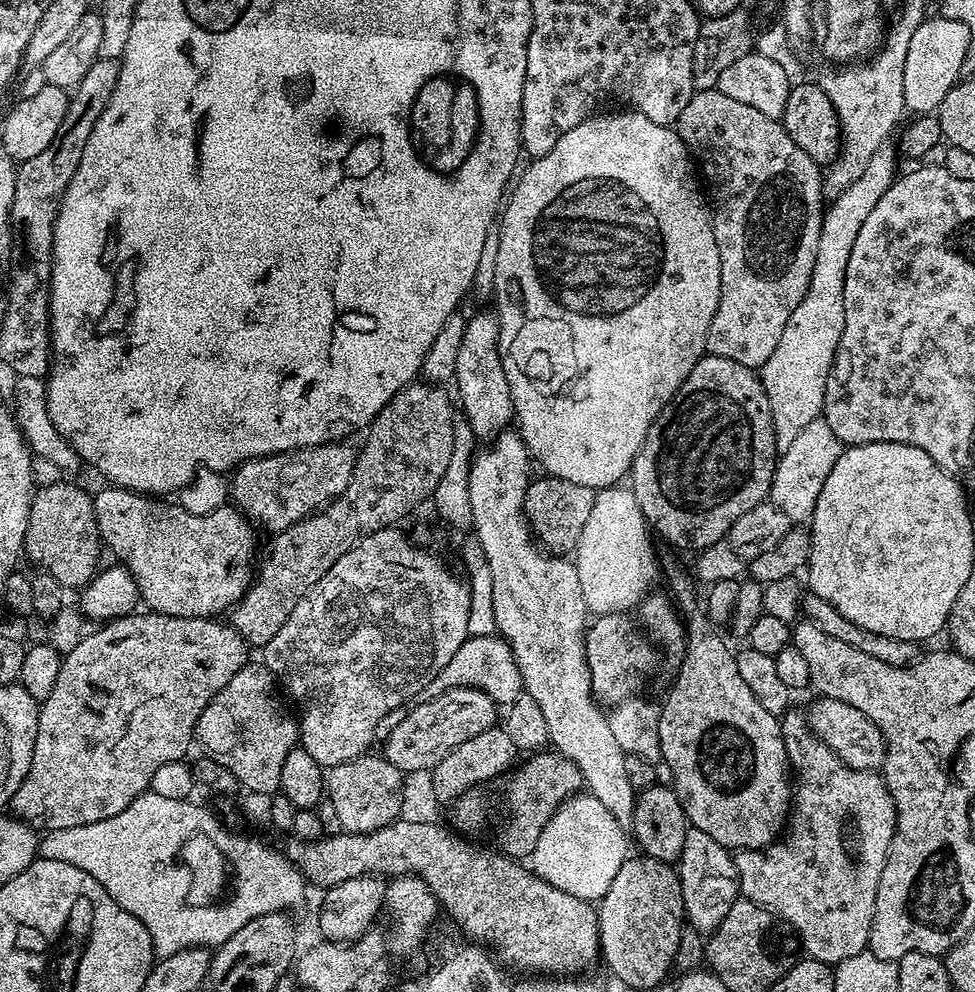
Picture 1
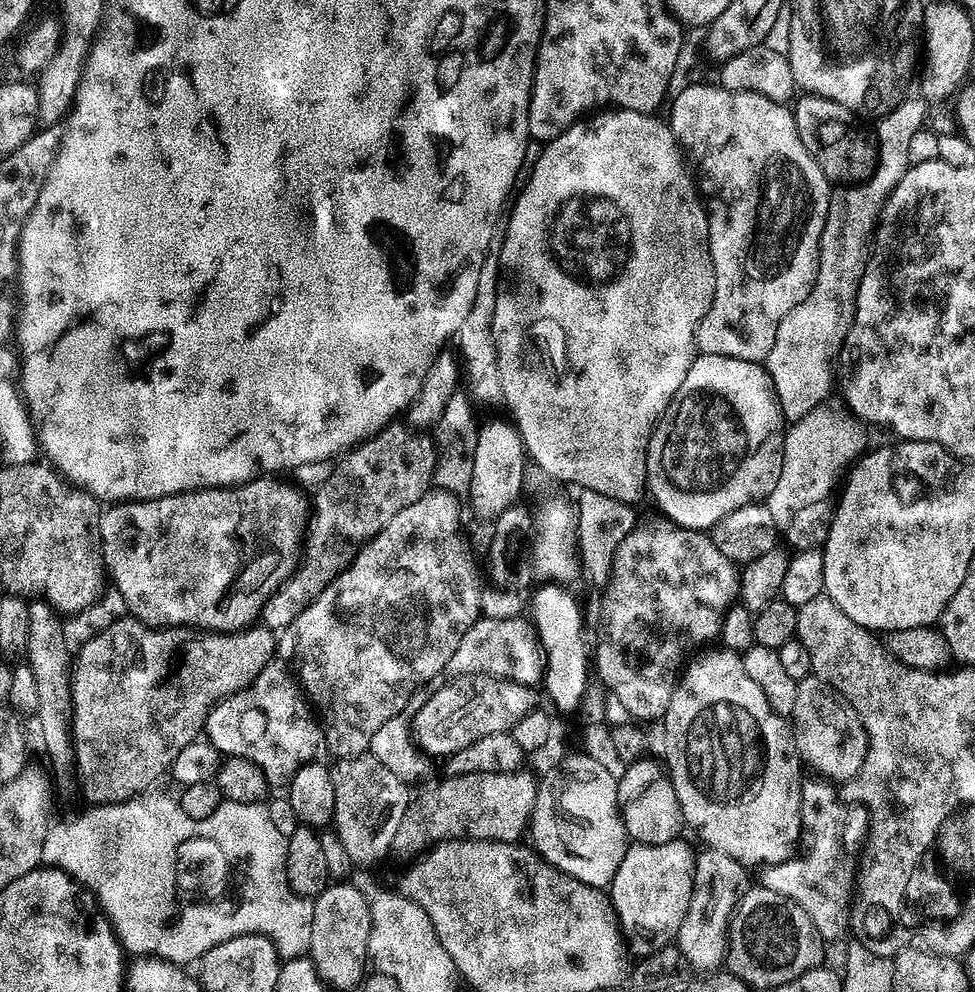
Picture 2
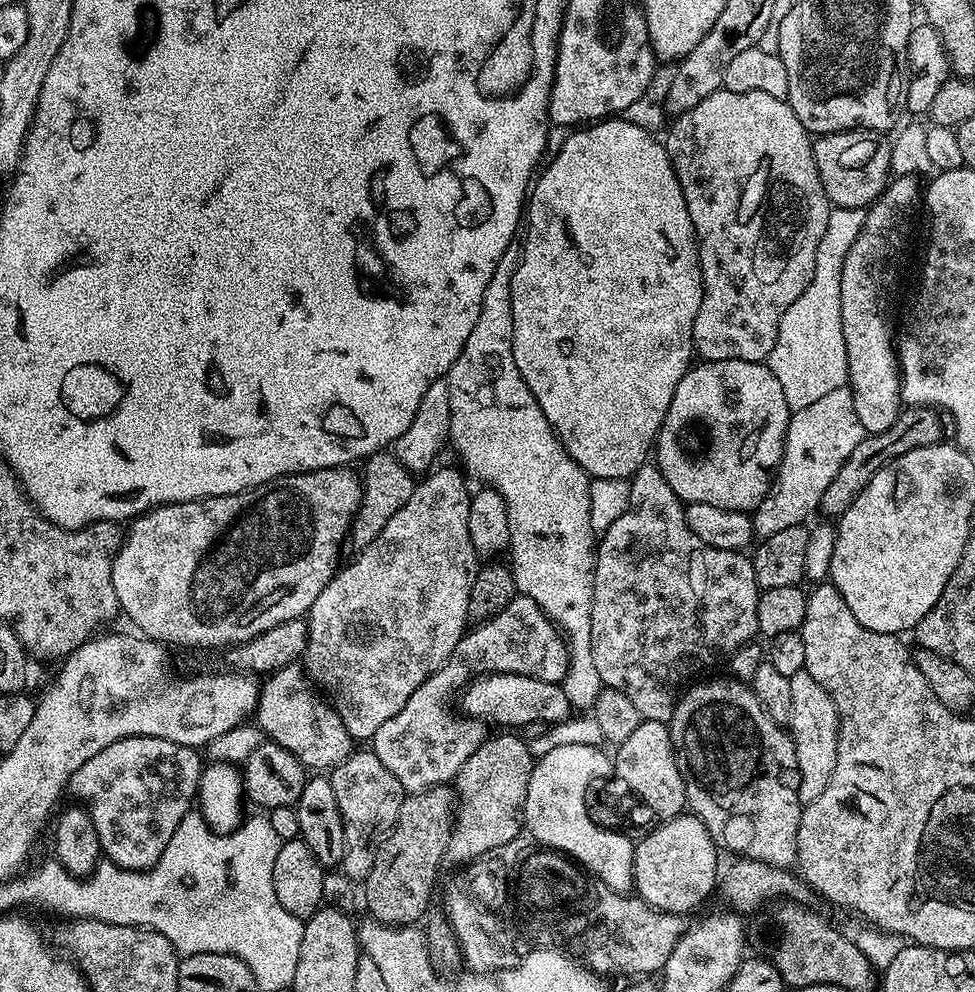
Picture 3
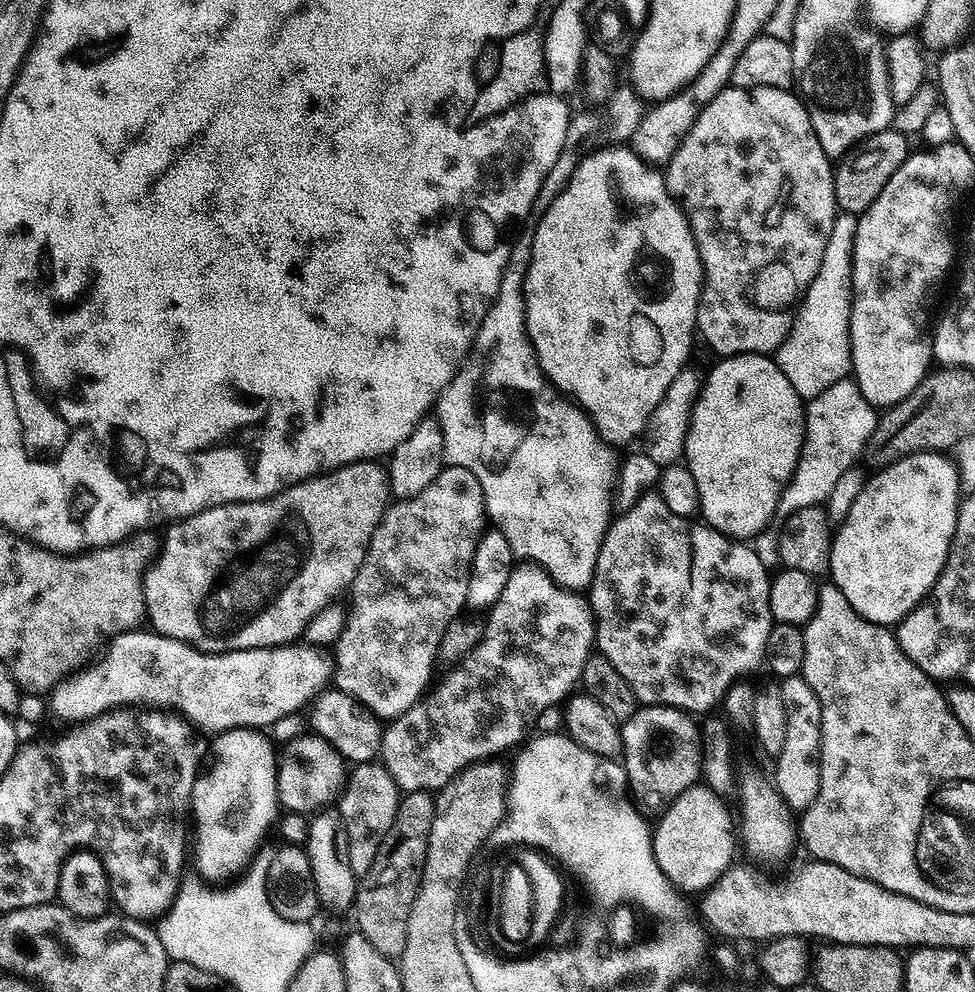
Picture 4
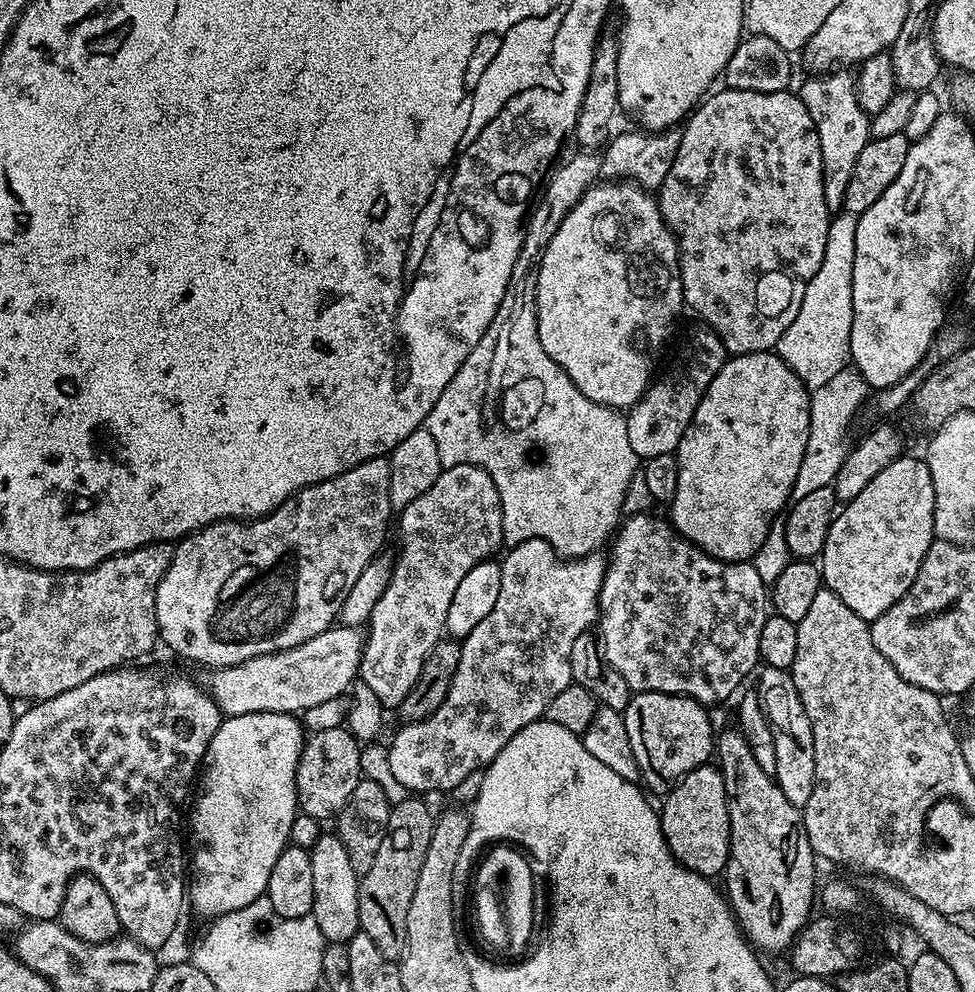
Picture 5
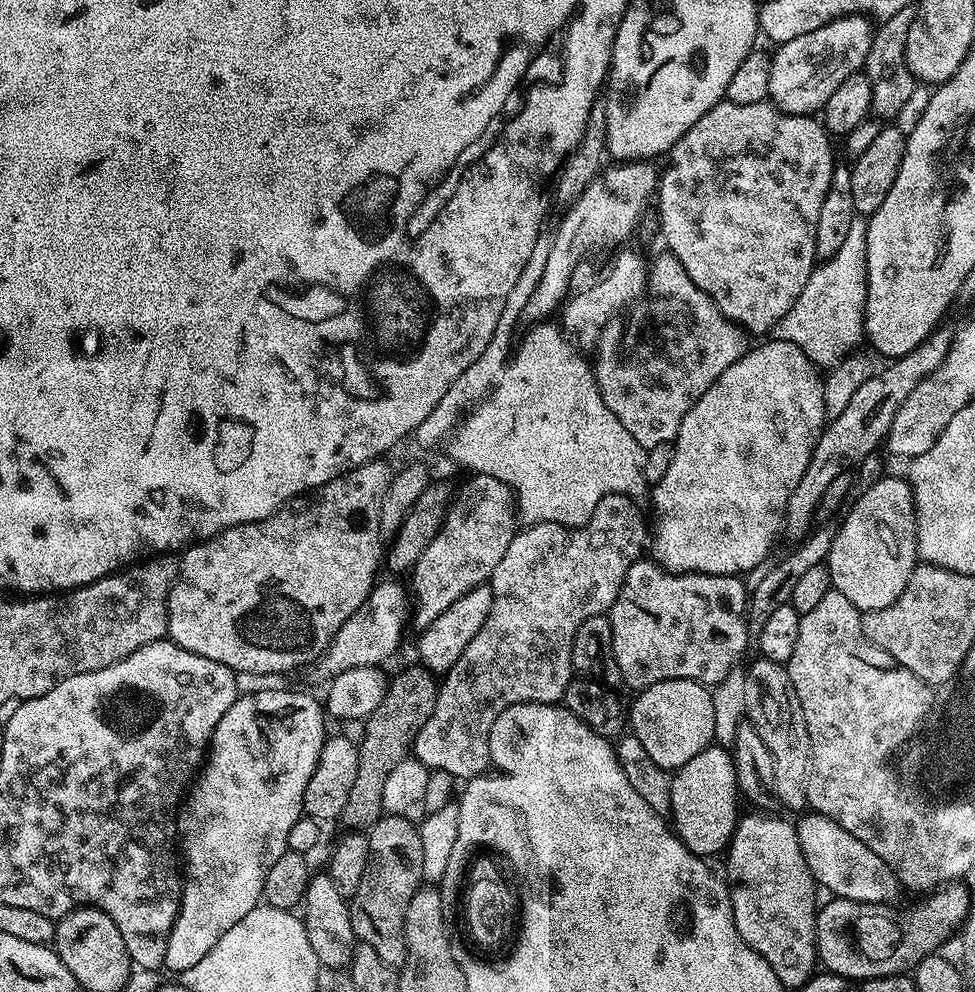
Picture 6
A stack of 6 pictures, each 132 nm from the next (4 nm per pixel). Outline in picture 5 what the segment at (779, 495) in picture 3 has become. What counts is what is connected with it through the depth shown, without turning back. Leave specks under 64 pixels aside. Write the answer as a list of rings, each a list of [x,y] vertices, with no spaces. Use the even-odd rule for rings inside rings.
[[[855,367],[842,369],[826,386],[815,389],[810,396],[810,434],[806,442],[806,454],[802,454],[802,466],[798,466],[798,478],[792,487],[792,500],[806,498],[814,490],[822,490],[833,483],[839,467],[848,456],[850,444],[844,441],[848,436],[848,427],[856,416],[856,411],[870,396],[868,383]]]

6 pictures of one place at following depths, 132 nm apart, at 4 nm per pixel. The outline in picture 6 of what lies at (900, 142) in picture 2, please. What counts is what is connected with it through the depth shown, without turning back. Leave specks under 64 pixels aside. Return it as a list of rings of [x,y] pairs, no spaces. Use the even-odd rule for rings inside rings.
[[[857,218],[850,222],[850,228],[838,252],[828,260],[817,263],[815,267],[813,267],[810,278],[806,282],[802,294],[798,294],[794,306],[790,306],[788,313],[772,327],[771,335],[775,337],[775,339],[785,340],[794,346],[798,346],[798,350],[802,350],[802,354],[806,354],[806,358],[817,366],[823,366],[823,364],[835,366],[839,364],[840,361],[844,359],[846,350],[855,349],[852,347],[854,347],[859,340],[862,340],[864,331],[864,302],[866,300],[867,229],[867,219]]]

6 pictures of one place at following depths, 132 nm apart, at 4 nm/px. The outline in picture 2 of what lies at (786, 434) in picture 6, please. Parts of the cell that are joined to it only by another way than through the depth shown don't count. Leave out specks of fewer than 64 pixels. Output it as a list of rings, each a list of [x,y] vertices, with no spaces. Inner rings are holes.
[[[718,354],[697,355],[690,366],[690,370],[686,370],[686,379],[682,381],[682,386],[678,386],[678,394],[674,394],[670,406],[660,415],[660,421],[652,429],[652,437],[648,443],[648,461],[646,462],[646,470],[648,471],[647,495],[650,498],[652,496],[653,500],[661,507],[659,509],[663,515],[678,526],[689,528],[695,532],[711,530],[718,521],[726,518],[726,514],[734,514],[734,510],[742,510],[742,506],[767,501],[769,494],[778,482],[778,474],[782,474],[785,431],[786,421],[776,393],[772,390],[772,379],[763,363],[742,362],[738,358],[719,356]]]

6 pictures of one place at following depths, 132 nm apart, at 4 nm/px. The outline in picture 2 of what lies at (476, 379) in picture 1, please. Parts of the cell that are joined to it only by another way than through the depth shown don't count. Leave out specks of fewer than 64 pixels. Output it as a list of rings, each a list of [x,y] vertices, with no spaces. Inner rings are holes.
[[[494,420],[485,422],[479,427],[477,434],[477,448],[474,450],[474,470],[473,478],[470,481],[468,493],[466,495],[467,502],[472,503],[472,512],[480,520],[495,521],[496,517],[501,516],[507,508],[515,505],[521,498],[520,491],[524,488],[524,460],[526,464],[526,453],[524,443],[520,437],[520,432],[515,425]]]

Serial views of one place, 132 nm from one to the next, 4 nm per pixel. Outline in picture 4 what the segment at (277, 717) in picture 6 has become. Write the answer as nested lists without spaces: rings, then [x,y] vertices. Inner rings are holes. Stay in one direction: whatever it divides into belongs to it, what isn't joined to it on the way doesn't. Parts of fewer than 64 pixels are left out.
[[[254,728],[221,732],[213,740],[216,741],[210,744],[212,769],[208,776],[197,775],[190,805],[194,836],[196,832],[197,871],[210,882],[219,881],[216,880],[219,876],[228,876],[231,872],[239,873],[265,843],[268,827],[271,824],[273,827],[278,820],[278,752],[273,741],[263,731]]]

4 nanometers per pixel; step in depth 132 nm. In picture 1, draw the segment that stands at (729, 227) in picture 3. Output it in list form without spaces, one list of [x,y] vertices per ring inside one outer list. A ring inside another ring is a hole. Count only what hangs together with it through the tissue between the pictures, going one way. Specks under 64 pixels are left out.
[[[715,88],[693,91],[674,127],[689,153],[698,161],[699,171],[706,181],[714,242],[718,242],[722,282],[718,310],[708,331],[707,351],[759,370],[770,354],[774,354],[774,346],[782,339],[782,330],[786,322],[790,322],[794,306],[798,306],[808,293],[826,211],[821,165],[815,164],[810,154],[790,138],[780,120],[766,118],[766,114],[754,110],[754,106],[726,98],[726,94]]]

